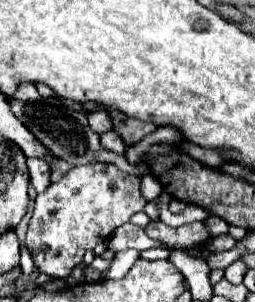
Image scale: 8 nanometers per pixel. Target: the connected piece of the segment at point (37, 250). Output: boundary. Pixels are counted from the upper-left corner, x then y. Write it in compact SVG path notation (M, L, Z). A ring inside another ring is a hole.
M90 163L74 167L58 183L52 183L46 193L36 197L34 213L26 233L26 249L40 273L66 279L76 265L82 263L86 251L106 241L116 227L144 209L146 199L140 191L140 177L120 171L110 163Z

